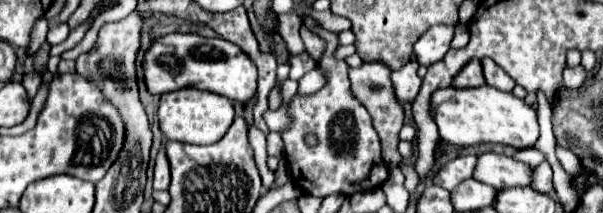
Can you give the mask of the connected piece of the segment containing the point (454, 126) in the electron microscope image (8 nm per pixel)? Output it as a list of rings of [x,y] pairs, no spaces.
[[[492,86],[478,88],[442,88],[432,96],[434,122],[438,126],[440,138],[454,146],[478,146],[478,144],[502,144],[516,150],[532,148],[540,136],[536,110],[526,106],[524,100],[516,98],[512,92],[502,92]]]

